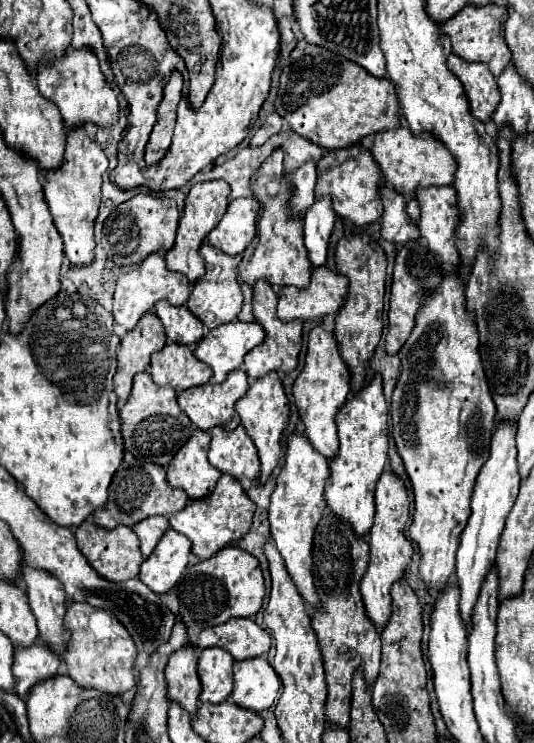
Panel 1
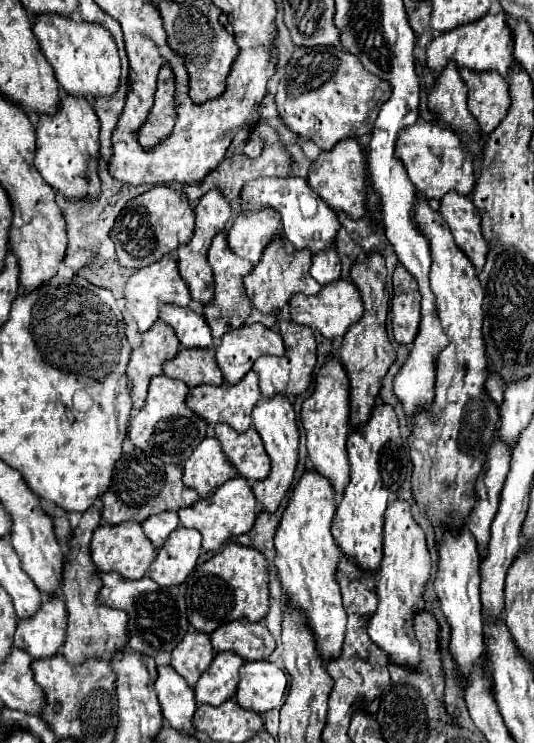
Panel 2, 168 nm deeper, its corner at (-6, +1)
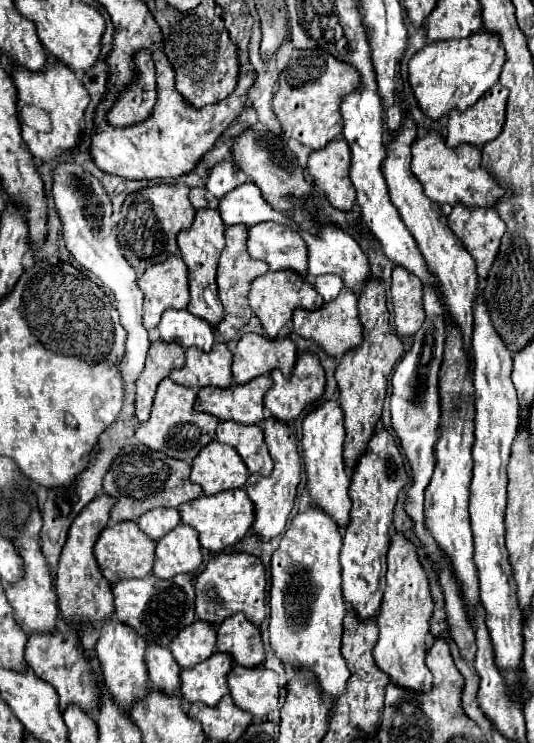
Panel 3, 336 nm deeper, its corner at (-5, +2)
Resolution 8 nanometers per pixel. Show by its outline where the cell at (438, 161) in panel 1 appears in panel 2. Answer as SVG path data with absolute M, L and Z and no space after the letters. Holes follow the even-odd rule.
M436 121L414 123L400 131L396 155L406 165L414 187L428 199L442 199L448 191L470 195L474 189L474 155L462 147L460 137L452 129L442 129Z

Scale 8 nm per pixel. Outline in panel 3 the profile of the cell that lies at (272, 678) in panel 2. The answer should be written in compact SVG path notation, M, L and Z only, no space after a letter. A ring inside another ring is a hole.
M233 666L229 672L229 690L241 710L265 718L279 702L279 674L265 666Z

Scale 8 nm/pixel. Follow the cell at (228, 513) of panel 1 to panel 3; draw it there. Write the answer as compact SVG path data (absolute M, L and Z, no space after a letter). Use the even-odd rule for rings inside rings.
M233 488L233 490L223 490L213 496L199 496L197 500L191 500L183 506L179 506L181 520L183 524L189 524L199 532L199 544L209 550L209 552L219 552L235 542L239 542L247 530L253 524L255 518L255 506L247 492L243 488Z

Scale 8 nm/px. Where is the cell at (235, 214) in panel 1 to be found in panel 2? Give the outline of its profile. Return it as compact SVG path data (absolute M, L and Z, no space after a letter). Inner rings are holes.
M264 209L260 213L238 215L228 231L228 245L238 257L258 265L274 235L284 237L280 215L274 209Z

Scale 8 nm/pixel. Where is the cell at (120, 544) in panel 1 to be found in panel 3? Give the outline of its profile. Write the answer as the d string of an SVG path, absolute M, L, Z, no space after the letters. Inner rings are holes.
M111 522L95 542L95 558L103 576L115 584L123 578L145 578L151 574L155 542L137 526L137 522Z

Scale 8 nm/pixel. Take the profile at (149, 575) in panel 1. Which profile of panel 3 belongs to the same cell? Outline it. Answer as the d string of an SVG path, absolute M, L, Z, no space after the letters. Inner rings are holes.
M179 524L175 530L165 534L157 542L153 574L157 578L169 580L177 574L189 574L203 562L197 532L191 526Z

